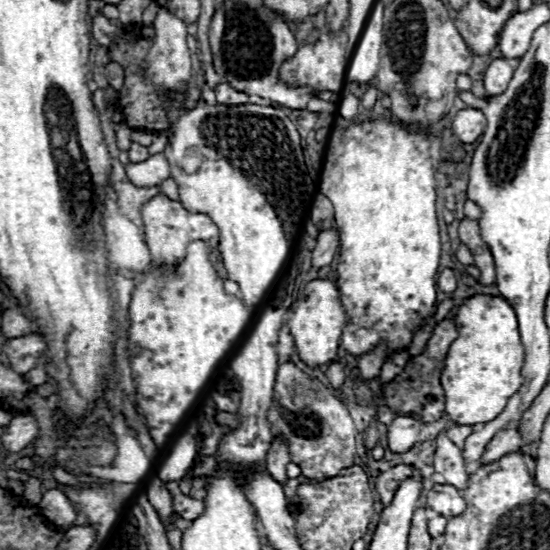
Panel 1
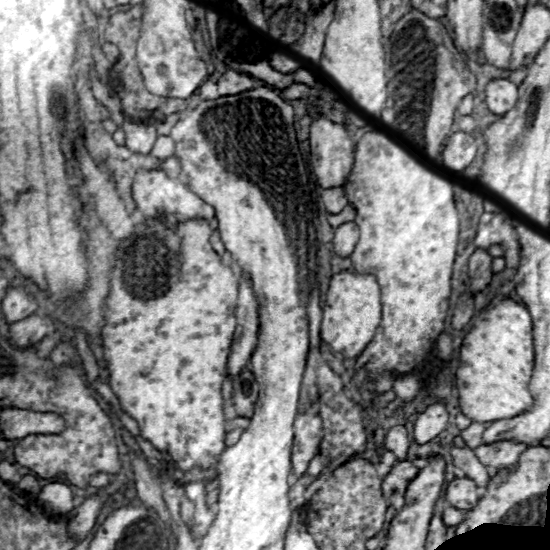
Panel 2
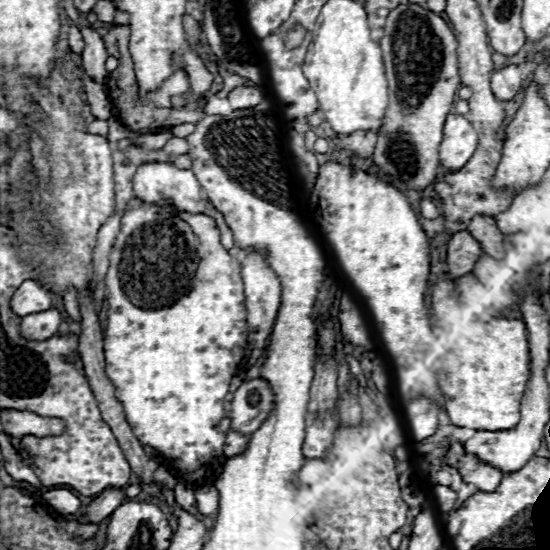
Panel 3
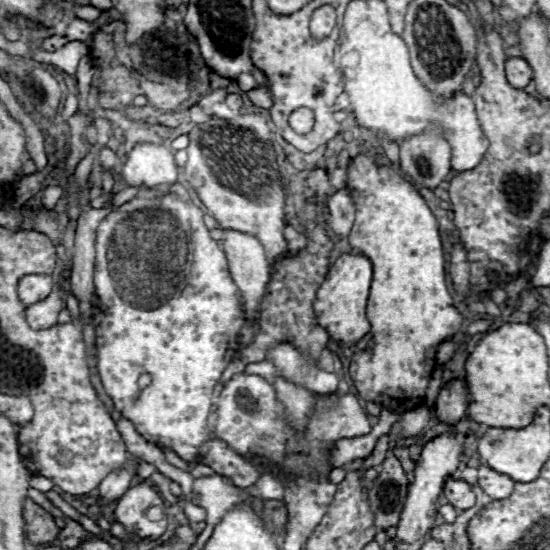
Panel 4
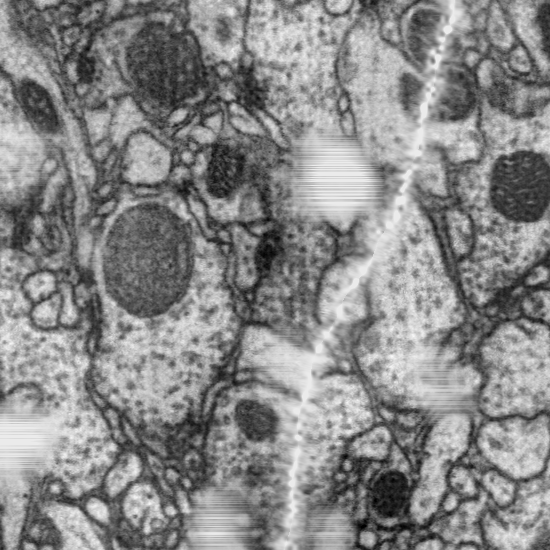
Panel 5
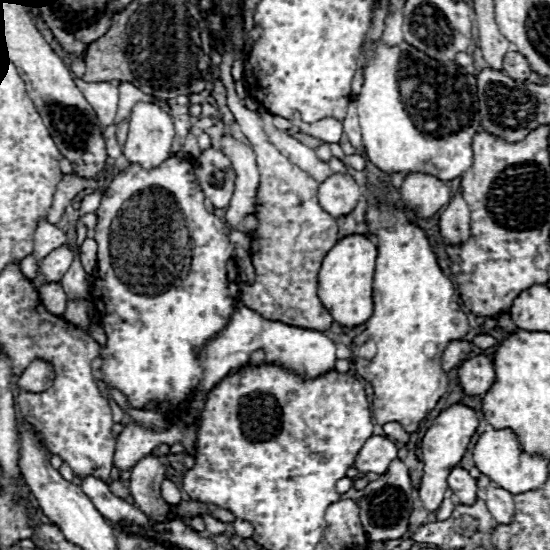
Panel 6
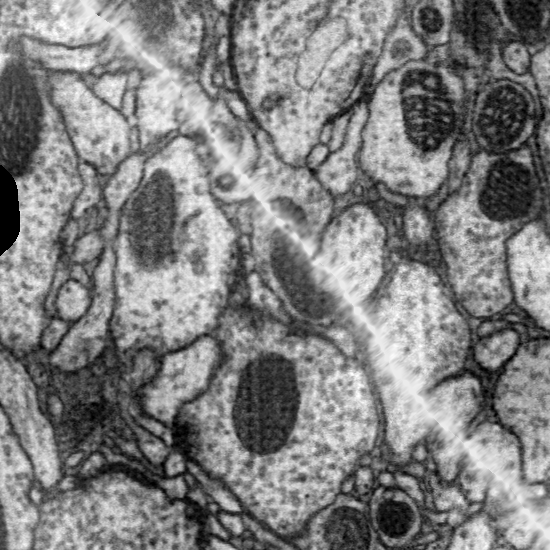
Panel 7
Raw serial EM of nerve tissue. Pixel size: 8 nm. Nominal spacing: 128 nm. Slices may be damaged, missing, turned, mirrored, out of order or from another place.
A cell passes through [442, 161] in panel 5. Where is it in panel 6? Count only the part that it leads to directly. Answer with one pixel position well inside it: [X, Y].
[426, 194]

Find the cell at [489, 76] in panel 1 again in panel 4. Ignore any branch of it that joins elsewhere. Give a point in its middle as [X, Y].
[519, 74]

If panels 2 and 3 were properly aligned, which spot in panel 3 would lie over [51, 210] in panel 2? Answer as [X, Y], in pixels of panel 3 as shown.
[53, 218]

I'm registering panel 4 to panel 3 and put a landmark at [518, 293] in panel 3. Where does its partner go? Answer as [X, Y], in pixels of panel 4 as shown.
[525, 297]

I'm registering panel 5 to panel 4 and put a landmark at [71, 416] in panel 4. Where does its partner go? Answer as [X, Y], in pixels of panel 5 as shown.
[69, 425]

